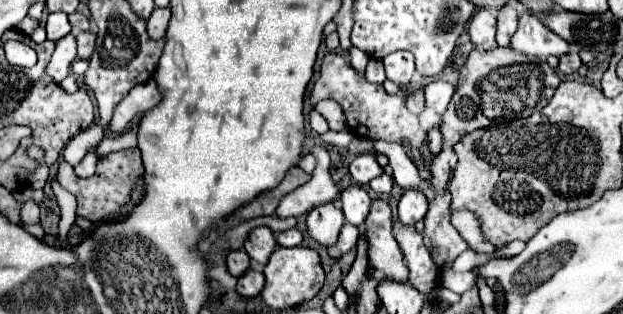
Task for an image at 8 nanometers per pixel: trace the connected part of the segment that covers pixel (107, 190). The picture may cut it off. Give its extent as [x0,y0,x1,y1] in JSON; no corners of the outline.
[58,147,144,223]

